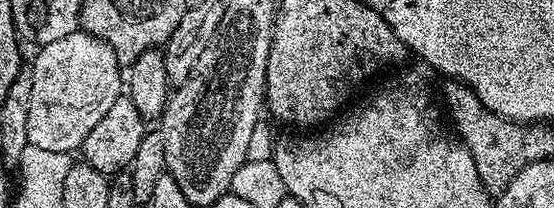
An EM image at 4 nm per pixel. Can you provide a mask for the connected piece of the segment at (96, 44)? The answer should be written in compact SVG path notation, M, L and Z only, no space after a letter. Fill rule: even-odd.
M82 30L65 34L65 38L42 45L36 52L39 53L35 56L35 62L30 65L33 94L27 142L41 146L41 150L74 153L82 149L89 130L105 118L109 106L113 106L124 91L124 69L113 46Z

